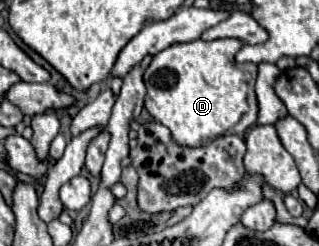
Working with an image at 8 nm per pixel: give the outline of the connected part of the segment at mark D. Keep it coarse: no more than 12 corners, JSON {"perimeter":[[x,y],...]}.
{"perimeter":[[237,39],[177,43],[143,73],[145,109],[199,147],[257,121]]}

